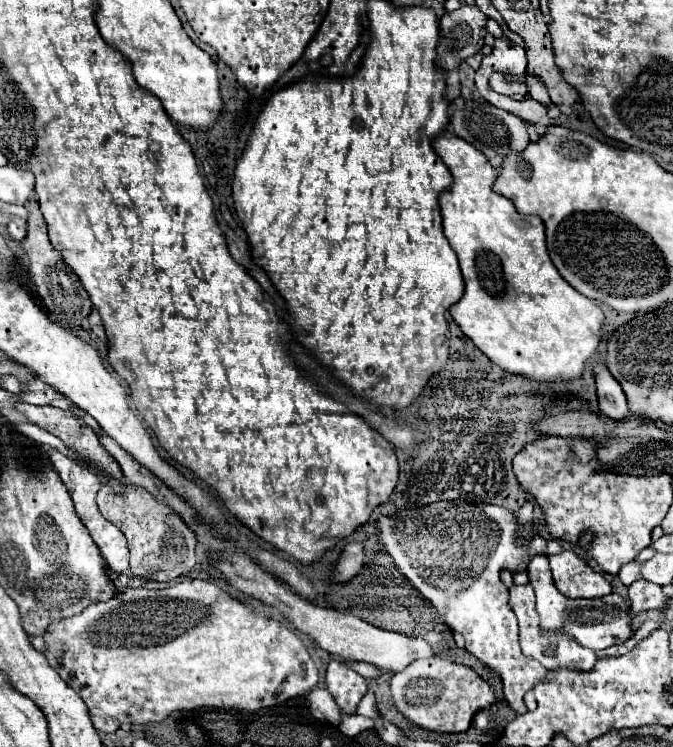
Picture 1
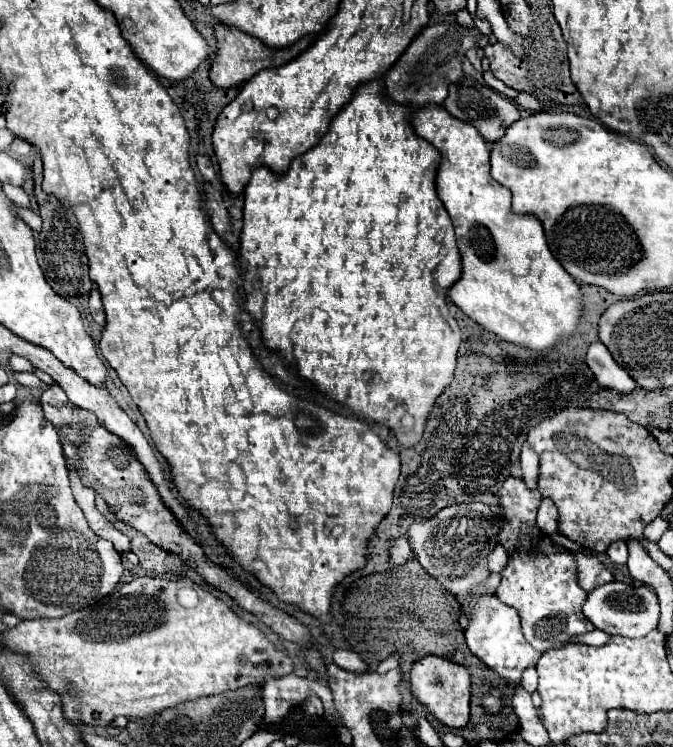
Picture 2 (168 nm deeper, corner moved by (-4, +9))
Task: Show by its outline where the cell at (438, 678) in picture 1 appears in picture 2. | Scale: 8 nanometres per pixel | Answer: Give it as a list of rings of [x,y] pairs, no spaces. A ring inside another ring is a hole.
[[[420,657],[412,665],[410,671],[410,689],[414,697],[432,713],[436,715],[444,725],[448,727],[464,727],[468,723],[470,713],[470,673],[448,659],[442,657]]]

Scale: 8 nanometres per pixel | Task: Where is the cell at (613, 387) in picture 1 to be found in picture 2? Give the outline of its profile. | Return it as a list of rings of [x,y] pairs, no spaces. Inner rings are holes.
[[[594,341],[588,347],[586,365],[590,367],[590,371],[602,387],[616,389],[618,393],[628,393],[630,387],[638,387],[636,381],[614,361],[610,351],[600,341]]]

